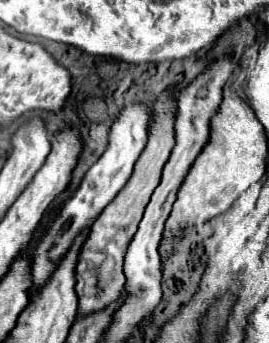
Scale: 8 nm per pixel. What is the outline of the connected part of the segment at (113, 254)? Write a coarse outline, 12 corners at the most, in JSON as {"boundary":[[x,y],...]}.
{"boundary":[[170,95],[156,105],[128,187],[94,221],[76,263],[78,317],[124,291],[132,227],[172,151]]}

